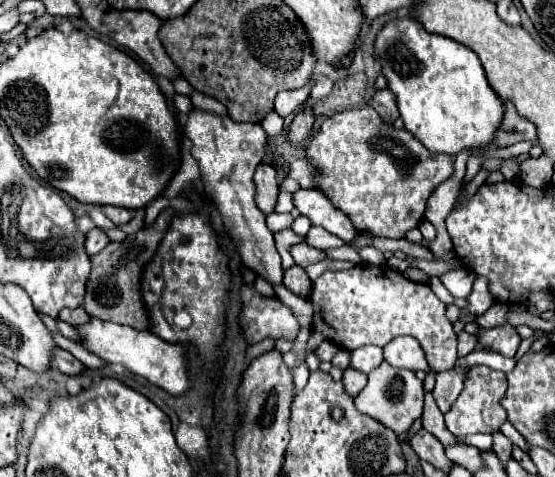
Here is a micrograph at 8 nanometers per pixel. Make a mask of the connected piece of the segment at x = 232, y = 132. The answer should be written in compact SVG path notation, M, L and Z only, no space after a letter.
M195 108L189 114L185 136L193 142L191 152L199 162L205 192L211 198L217 212L223 216L225 228L229 228L243 262L259 276L263 276L271 286L283 284L281 256L275 248L273 232L267 228L265 214L255 206L253 200L255 196L253 174L263 158L265 144L267 144L267 134L263 132L261 124L249 124L249 122L239 124L233 122L229 116L221 118Z

